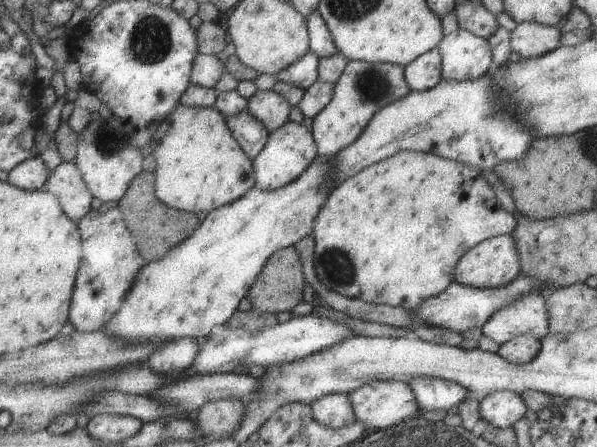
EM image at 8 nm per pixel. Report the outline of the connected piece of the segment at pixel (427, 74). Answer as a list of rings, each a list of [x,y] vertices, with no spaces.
[[[432,48],[414,58],[403,67],[403,76],[411,90],[429,90],[441,82],[441,57],[437,48]]]

